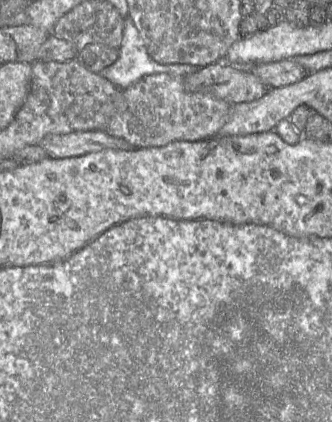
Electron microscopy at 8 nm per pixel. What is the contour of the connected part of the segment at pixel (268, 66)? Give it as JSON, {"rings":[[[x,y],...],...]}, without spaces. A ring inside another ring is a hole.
{"rings":[[[293,60],[255,64],[250,67],[250,71],[268,87],[268,90],[299,82],[309,73]]]}

